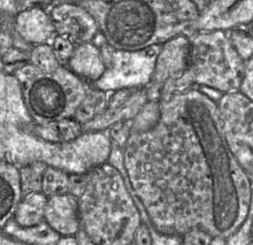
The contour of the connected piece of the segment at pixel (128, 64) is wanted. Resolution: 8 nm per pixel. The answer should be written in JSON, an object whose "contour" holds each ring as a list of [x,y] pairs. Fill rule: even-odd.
{"contour":[[[153,44],[138,51],[115,50],[112,66],[106,68],[102,76],[90,82],[93,88],[112,94],[123,88],[145,88],[151,83],[157,58],[162,50],[161,44]]]}

